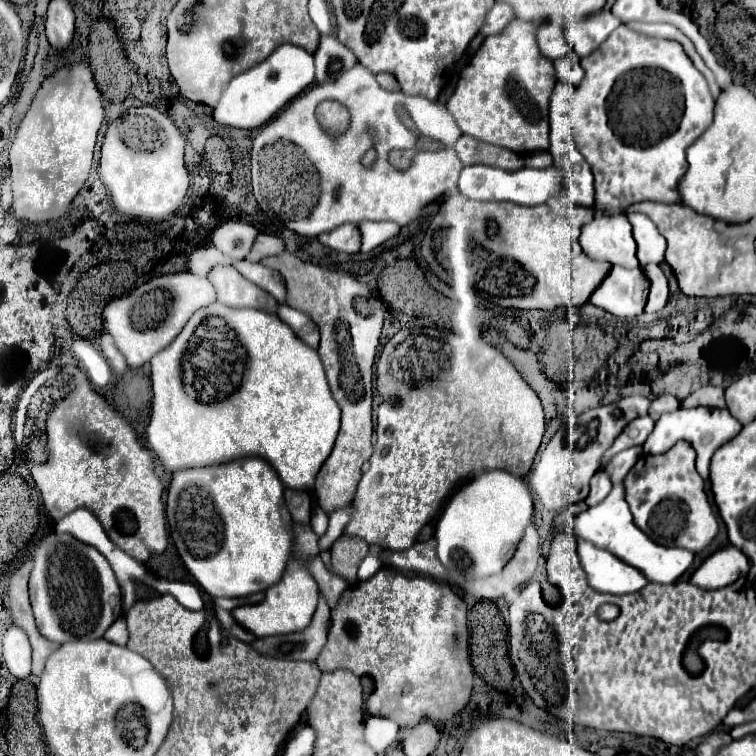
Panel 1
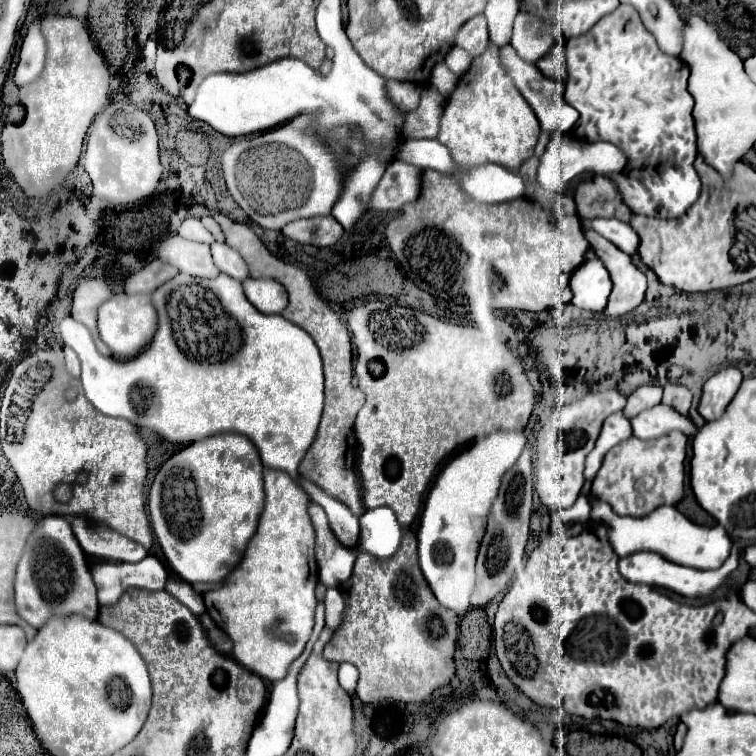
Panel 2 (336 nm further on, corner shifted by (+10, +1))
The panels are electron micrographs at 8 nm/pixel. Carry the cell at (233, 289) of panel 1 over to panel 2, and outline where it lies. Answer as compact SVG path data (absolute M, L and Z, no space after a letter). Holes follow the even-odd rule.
M180 235L168 237L158 247L158 259L178 267L182 273L188 273L192 277L218 277L218 267L212 263L210 247L196 241L186 241Z

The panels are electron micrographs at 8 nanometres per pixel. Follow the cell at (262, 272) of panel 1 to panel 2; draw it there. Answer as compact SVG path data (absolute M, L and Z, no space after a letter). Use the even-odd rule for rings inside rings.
M212 243L212 257L214 257L216 267L222 273L226 273L226 275L230 275L230 277L234 277L238 281L244 281L246 277L250 277L246 261L242 261L240 253L236 253L226 243Z

